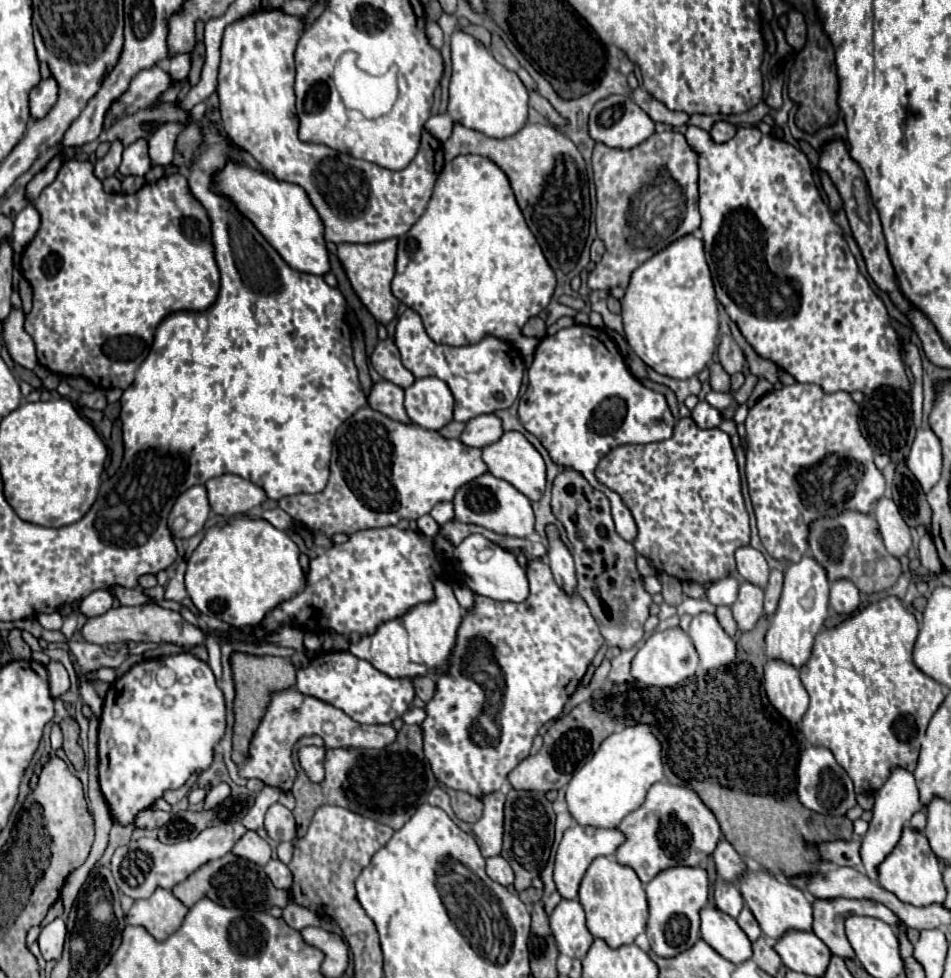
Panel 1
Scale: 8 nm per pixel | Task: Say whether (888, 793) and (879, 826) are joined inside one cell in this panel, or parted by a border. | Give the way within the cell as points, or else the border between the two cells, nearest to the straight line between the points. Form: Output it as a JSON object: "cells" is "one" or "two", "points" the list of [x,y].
{"cells":"one","points":[[881,827]]}

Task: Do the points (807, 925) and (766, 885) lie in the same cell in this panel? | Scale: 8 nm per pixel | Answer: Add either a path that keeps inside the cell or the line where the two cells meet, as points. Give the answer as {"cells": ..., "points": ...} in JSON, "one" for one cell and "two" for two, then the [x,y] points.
{"cells":"one","points":[[794,917],[762,896]]}

